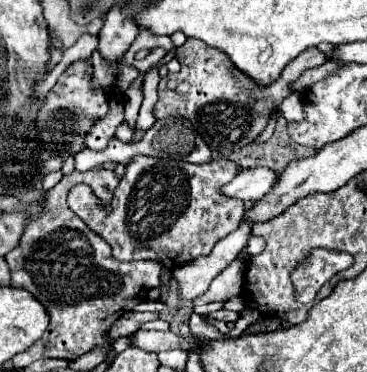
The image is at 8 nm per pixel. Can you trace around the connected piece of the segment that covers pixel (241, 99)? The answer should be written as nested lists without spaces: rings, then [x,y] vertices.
[[[189,37],[185,45],[177,49],[175,57],[181,63],[181,71],[169,73],[159,81],[159,101],[153,109],[153,115],[155,119],[189,119],[197,133],[205,139],[205,143],[223,157],[253,143],[265,131],[273,109],[279,111],[281,101],[293,93],[291,85],[307,69],[315,69],[327,61],[327,57],[319,49],[307,49],[281,71],[281,77],[277,81],[261,87],[247,75],[243,75],[237,67],[233,67],[223,51],[205,45],[201,39]]]

